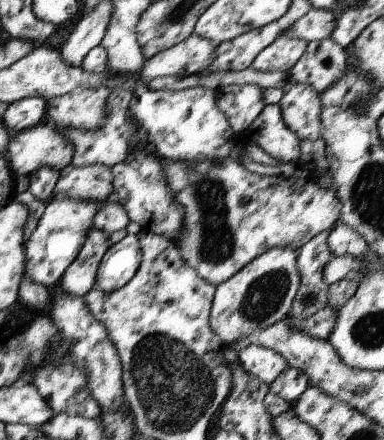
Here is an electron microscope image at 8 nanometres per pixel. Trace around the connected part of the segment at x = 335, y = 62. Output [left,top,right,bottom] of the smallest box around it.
[289,38,346,93]

